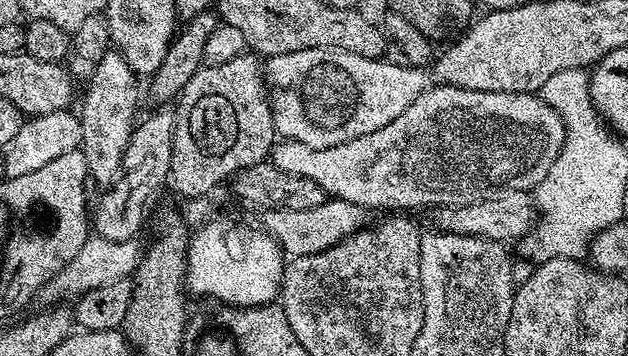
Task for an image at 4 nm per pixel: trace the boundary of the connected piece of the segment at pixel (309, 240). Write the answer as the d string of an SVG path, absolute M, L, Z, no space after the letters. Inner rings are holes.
M342 198L327 200L315 208L302 210L265 210L264 229L281 245L282 251L290 259L302 258L330 250L340 242L349 240L353 235L362 233L366 229L366 207L351 204Z

